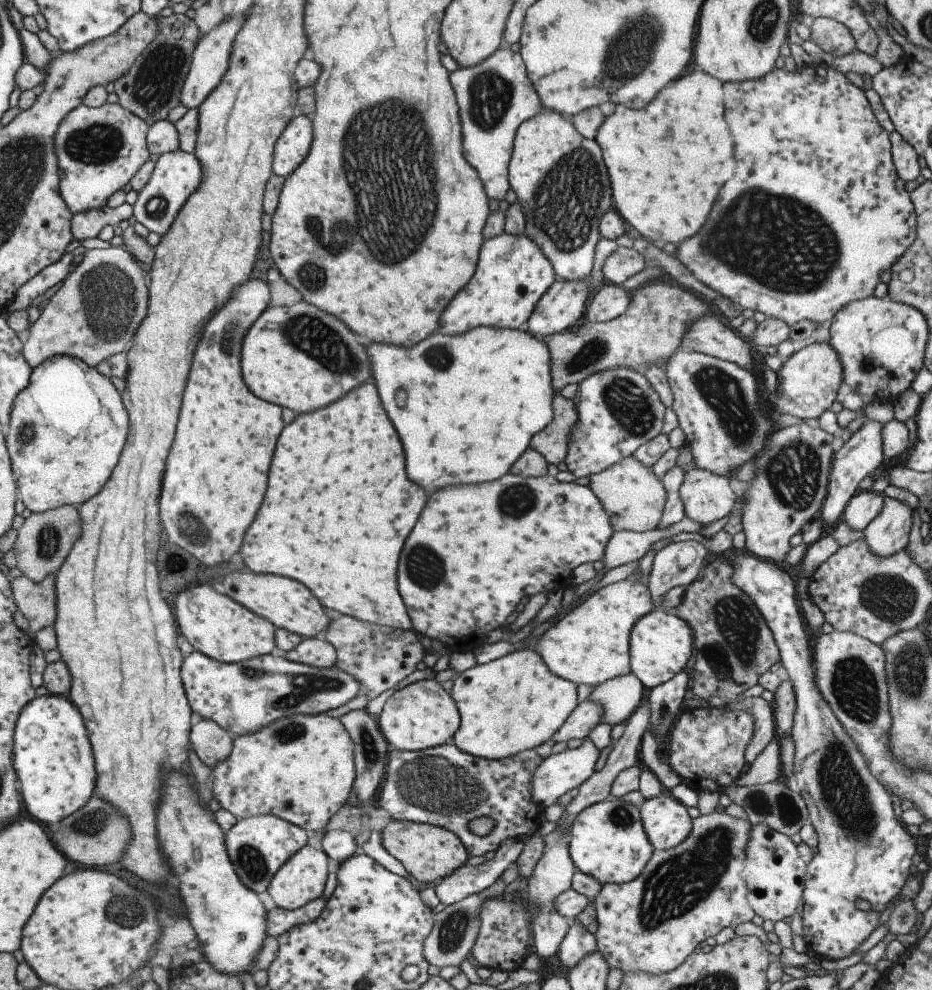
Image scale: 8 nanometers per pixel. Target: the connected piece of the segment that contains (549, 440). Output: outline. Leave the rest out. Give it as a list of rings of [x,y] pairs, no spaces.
[[[559,393],[552,398],[553,418],[529,441],[529,448],[543,456],[547,464],[557,466],[564,462],[567,454],[567,440],[571,428],[577,422],[577,410],[571,399],[566,399]]]

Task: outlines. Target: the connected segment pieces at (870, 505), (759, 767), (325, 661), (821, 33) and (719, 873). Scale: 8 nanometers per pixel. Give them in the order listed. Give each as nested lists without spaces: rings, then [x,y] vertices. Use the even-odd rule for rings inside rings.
[[[859,490],[845,505],[841,520],[845,521],[851,530],[863,531],[867,524],[879,514],[883,502],[882,494]]]
[[[771,738],[771,742],[751,760],[749,769],[741,772],[733,784],[735,786],[760,785],[775,782],[781,776],[781,760],[779,760],[779,742]]]
[[[320,636],[304,638],[295,648],[288,650],[284,657],[299,664],[315,668],[331,668],[336,659],[335,649]]]
[[[817,17],[809,27],[809,38],[823,50],[837,56],[845,56],[855,48],[855,40],[849,30],[836,20]]]
[[[710,812],[691,819],[689,834],[670,849],[654,850],[641,870],[641,874],[626,883],[601,886],[593,903],[595,910],[596,949],[607,962],[609,970],[616,968],[623,973],[645,972],[665,974],[675,970],[695,950],[699,942],[713,937],[723,928],[733,929],[737,924],[749,922],[753,910],[747,904],[745,882],[739,878],[745,860],[745,846],[749,840],[750,822],[731,818],[724,812]]]

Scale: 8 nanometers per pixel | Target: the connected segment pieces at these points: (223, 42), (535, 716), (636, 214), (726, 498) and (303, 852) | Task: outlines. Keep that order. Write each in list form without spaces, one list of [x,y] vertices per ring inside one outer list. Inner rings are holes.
[[[245,14],[237,16],[237,18],[227,18],[223,22],[219,22],[215,28],[211,28],[205,36],[198,36],[198,40],[191,52],[190,66],[187,76],[184,78],[180,90],[180,104],[187,109],[195,109],[207,98],[213,88],[219,84],[225,68],[227,68],[227,56],[229,56],[229,48],[231,48],[231,40],[235,36],[235,32],[239,30],[241,22],[245,20]]]
[[[531,646],[514,650],[485,664],[476,664],[460,672],[459,676],[452,681],[450,695],[460,716],[460,723],[451,742],[459,750],[485,760],[515,757],[551,739],[551,734],[565,722],[567,716],[577,706],[575,688],[576,685],[572,682],[551,674]]]
[[[695,70],[667,84],[651,100],[649,110],[629,110],[617,106],[597,128],[593,139],[603,152],[615,210],[644,239],[677,245],[693,236],[707,220],[719,188],[729,178],[733,170],[733,140],[727,132],[727,124],[723,122],[721,90],[722,82]]]
[[[695,467],[684,473],[679,498],[684,516],[701,525],[727,516],[736,500],[725,476]]]
[[[305,845],[290,856],[273,876],[266,892],[271,896],[275,906],[281,910],[297,910],[311,900],[317,900],[323,892],[327,879],[327,856],[323,851]]]

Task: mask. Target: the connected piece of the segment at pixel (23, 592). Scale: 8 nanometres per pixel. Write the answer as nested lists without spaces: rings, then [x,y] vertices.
[[[53,573],[37,583],[31,582],[27,576],[18,576],[10,581],[10,590],[16,610],[25,616],[29,624],[26,634],[31,639],[37,630],[53,626],[56,618]]]

